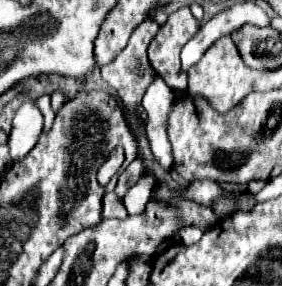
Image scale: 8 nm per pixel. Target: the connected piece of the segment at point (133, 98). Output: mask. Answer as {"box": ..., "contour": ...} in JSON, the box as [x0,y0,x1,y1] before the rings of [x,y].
{"box":[101,19,157,113],"contour":[[[145,19],[145,23],[141,23],[141,25],[133,31],[133,35],[131,35],[127,47],[117,55],[117,59],[113,59],[111,63],[107,63],[107,65],[101,67],[103,79],[115,89],[115,93],[119,95],[119,99],[123,101],[123,105],[125,105],[131,113],[135,113],[133,107],[135,107],[137,103],[141,103],[141,97],[143,97],[145,89],[149,87],[149,83],[151,83],[153,77],[155,77],[155,71],[153,71],[153,67],[149,65],[149,59],[147,59],[147,45],[149,45],[149,41],[151,41],[155,35],[157,35],[157,23],[155,23],[153,19]]]}

